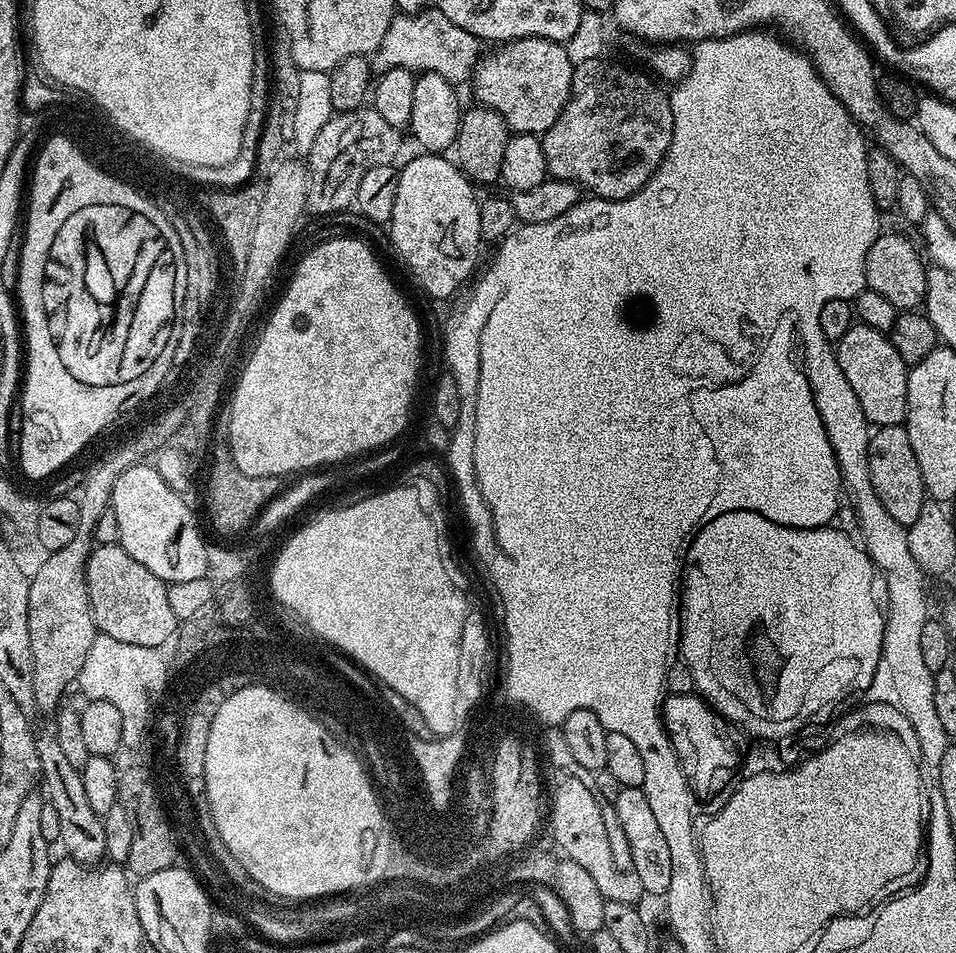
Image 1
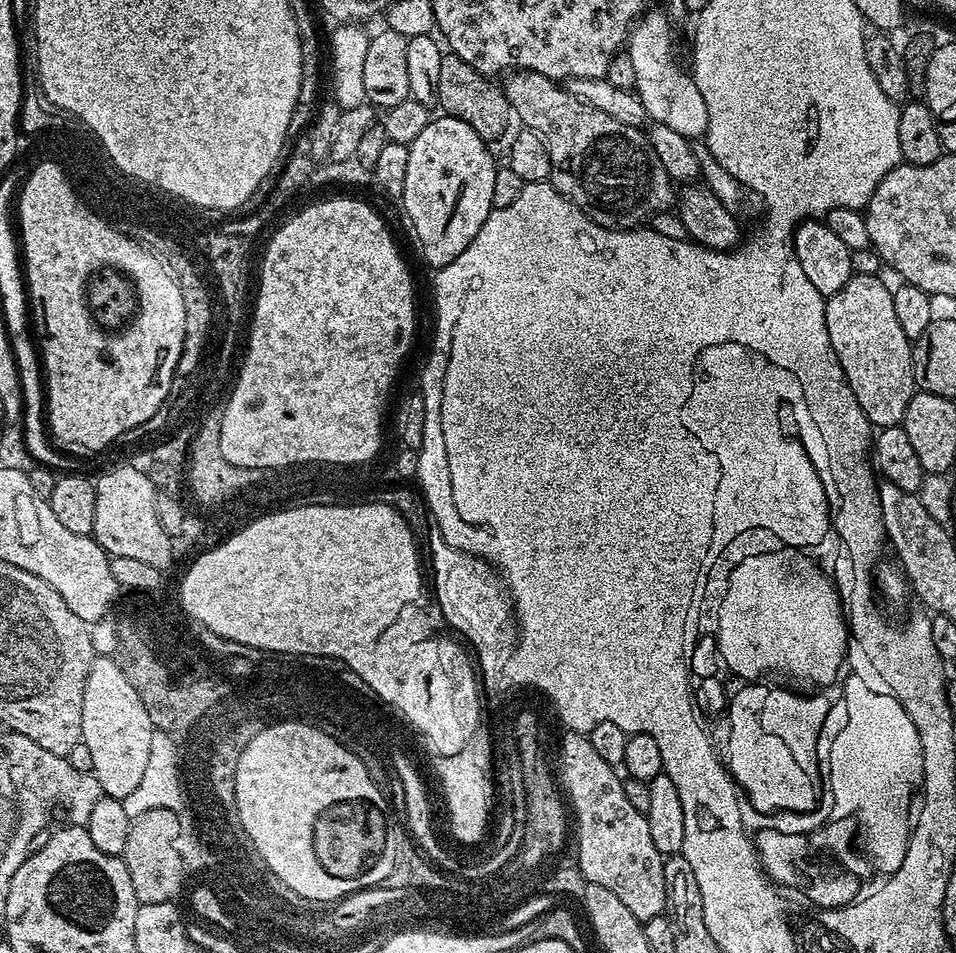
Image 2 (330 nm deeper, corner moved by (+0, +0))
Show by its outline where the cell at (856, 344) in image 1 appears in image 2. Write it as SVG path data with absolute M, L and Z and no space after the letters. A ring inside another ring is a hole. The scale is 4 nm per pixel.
M853 274L850 282L846 282L846 286L838 290L838 294L827 297L824 305L826 334L830 334L830 346L834 346L834 354L846 374L850 390L854 390L854 398L858 398L858 406L862 406L868 423L877 429L903 425L906 406L910 406L910 398L917 391L916 379L912 377L913 341L902 334L902 325L894 315L892 288L884 285L880 279L879 275Z

